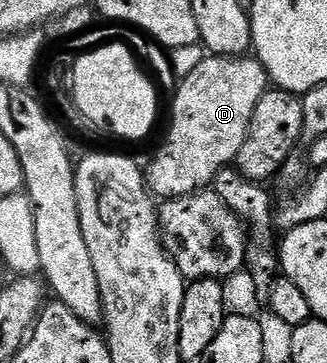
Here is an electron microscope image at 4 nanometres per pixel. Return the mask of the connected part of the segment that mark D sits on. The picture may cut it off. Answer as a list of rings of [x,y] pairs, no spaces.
[[[250,54],[207,55],[181,80],[170,108],[170,141],[155,154],[150,169],[147,167],[144,172],[151,193],[163,201],[209,189],[216,174],[237,161],[252,122],[252,110],[271,87],[265,66]]]

